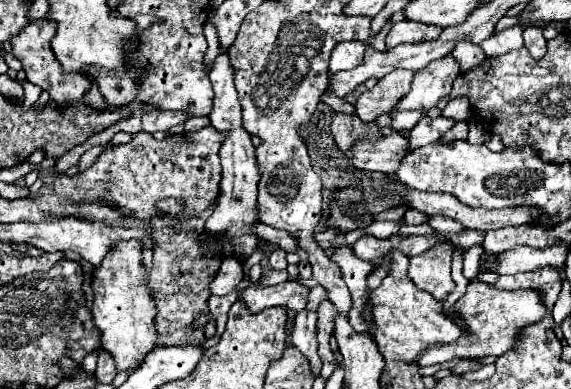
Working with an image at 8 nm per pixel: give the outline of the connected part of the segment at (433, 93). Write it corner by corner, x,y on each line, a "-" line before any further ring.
453,55
431,61
431,65
415,73
411,91
399,101
395,109
401,109
401,111
423,109
423,113
427,113
431,107
437,105
439,99
451,93
451,85
459,77
459,73
461,69
459,69
459,63
453,59

